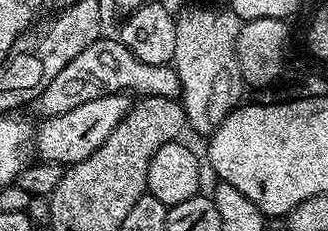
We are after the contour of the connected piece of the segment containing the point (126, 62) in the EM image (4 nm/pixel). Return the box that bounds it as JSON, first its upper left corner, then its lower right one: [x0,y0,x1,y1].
[29,39,180,118]

